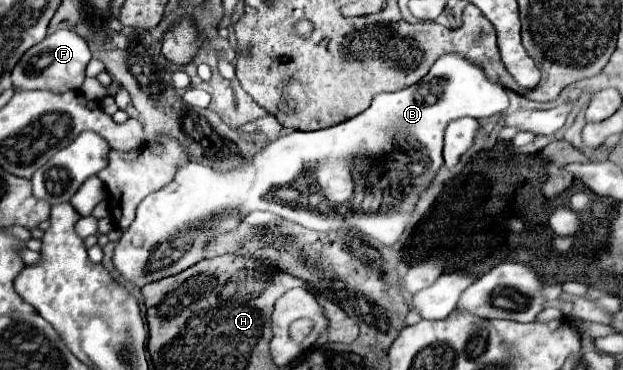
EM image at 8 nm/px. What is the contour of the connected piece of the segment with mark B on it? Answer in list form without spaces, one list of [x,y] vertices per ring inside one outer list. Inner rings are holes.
[[[449,53],[441,55],[421,83],[395,91],[379,93],[371,107],[353,119],[337,123],[329,129],[319,131],[291,131],[261,147],[251,161],[243,165],[219,171],[203,163],[187,163],[181,167],[171,183],[149,195],[139,207],[137,217],[127,231],[123,231],[113,263],[119,273],[137,289],[147,283],[159,281],[169,275],[177,275],[183,269],[195,265],[205,257],[207,243],[217,235],[229,233],[239,227],[241,219],[251,211],[271,211],[283,219],[315,231],[339,231],[353,229],[361,235],[369,235],[383,245],[399,241],[407,229],[421,191],[431,185],[437,171],[443,165],[443,133],[445,127],[459,117],[491,117],[502,114],[509,106],[503,87],[489,81],[485,71],[465,59],[463,55]],[[313,195],[321,195],[325,201],[309,201]]]

